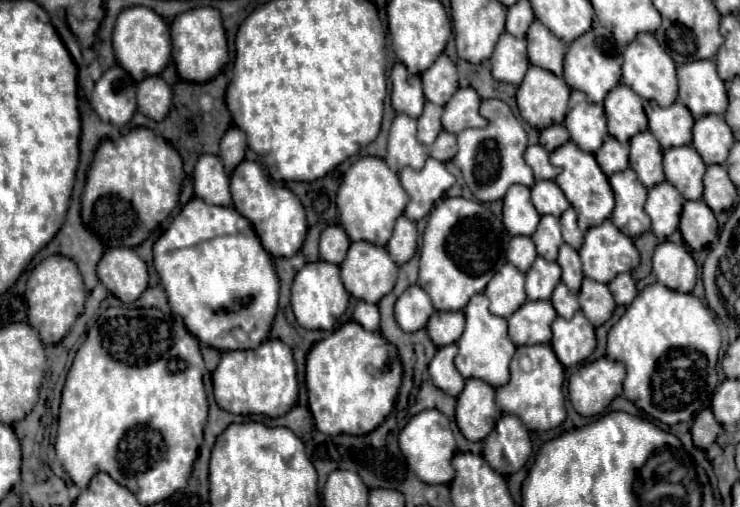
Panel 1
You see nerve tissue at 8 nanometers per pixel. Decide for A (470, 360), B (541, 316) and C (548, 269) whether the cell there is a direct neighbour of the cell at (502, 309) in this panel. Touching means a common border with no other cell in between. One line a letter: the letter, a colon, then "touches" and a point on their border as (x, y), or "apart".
A: touches (489, 309)
B: touches (516, 308)
C: touches (524, 287)

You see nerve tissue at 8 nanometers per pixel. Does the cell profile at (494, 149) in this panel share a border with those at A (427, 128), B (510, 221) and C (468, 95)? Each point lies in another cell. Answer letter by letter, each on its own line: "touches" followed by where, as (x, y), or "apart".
A: apart
B: touches (514, 184)
C: touches (481, 116)

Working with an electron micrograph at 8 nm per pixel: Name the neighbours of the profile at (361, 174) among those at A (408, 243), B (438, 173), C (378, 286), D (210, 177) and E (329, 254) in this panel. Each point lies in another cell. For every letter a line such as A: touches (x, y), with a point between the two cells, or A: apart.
A: touches (393, 229)
B: touches (405, 191)
C: touches (368, 242)
D: apart
E: touches (345, 231)

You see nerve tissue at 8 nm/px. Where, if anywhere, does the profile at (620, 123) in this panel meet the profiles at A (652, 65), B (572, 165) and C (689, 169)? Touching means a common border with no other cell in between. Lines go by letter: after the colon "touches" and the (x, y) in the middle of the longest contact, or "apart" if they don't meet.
A: touches (632, 89)
B: apart
C: apart

